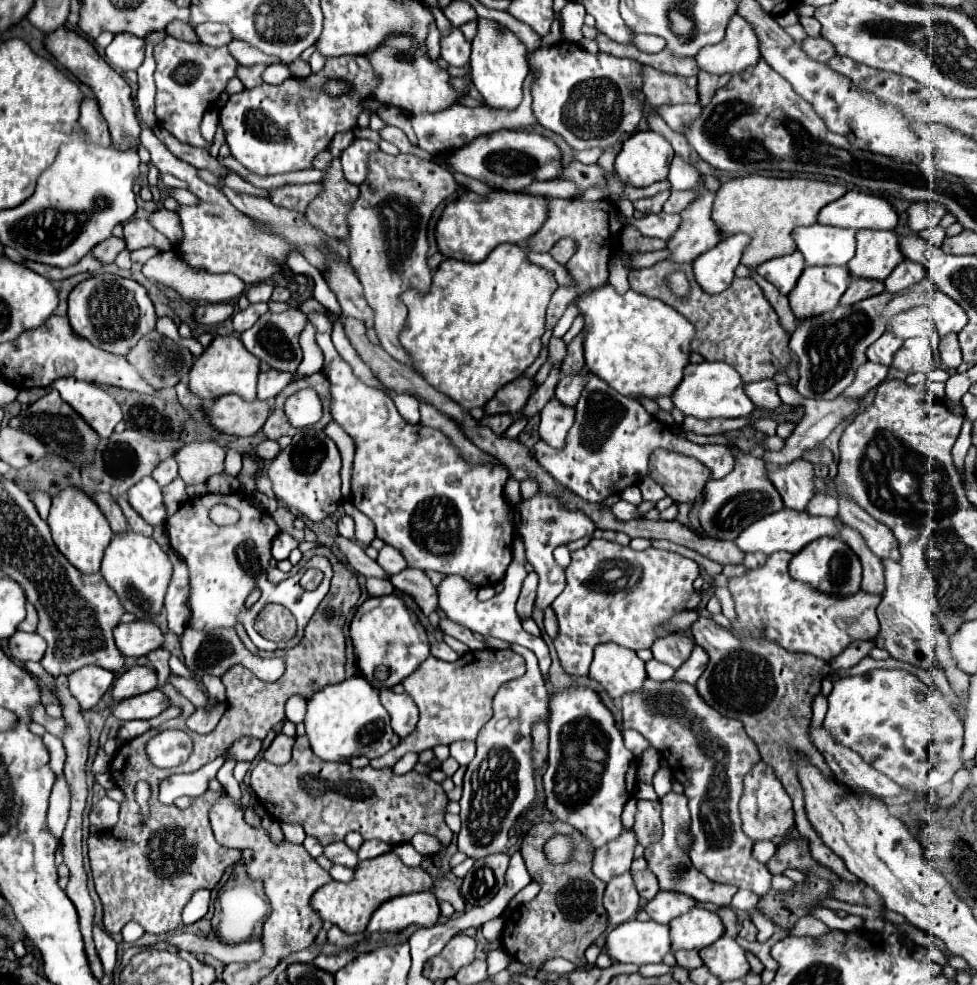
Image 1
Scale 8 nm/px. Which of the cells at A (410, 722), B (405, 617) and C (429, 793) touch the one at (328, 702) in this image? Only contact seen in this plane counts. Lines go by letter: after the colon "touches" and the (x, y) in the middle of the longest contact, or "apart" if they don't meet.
A: touches (389, 715)
B: touches (369, 682)
C: touches (319, 756)

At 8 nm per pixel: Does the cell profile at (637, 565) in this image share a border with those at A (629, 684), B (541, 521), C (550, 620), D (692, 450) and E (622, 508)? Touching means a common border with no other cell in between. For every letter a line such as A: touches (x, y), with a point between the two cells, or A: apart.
A: touches (608, 642)
B: touches (563, 587)
C: touches (557, 621)
D: apart
E: apart

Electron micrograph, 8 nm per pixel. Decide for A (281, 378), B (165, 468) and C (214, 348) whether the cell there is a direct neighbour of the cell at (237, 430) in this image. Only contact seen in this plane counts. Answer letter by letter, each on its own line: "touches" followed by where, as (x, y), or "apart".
A: touches (264, 399)
B: apart
C: touches (233, 394)

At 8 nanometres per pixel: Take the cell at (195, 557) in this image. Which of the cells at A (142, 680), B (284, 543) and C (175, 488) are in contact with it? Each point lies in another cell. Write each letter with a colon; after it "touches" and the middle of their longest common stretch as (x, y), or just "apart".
A: apart
B: touches (272, 543)
C: touches (179, 507)

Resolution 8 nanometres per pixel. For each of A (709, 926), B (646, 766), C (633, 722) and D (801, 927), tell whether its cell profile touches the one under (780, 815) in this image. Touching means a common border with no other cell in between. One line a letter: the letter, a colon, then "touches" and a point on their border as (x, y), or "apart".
A: apart
B: apart
C: touches (738, 805)
D: apart

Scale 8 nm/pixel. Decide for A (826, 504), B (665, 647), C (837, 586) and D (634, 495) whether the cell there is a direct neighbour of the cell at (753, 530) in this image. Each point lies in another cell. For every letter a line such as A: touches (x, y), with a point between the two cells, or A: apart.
A: touches (817, 516)
B: apart
C: touches (812, 540)
D: apart

